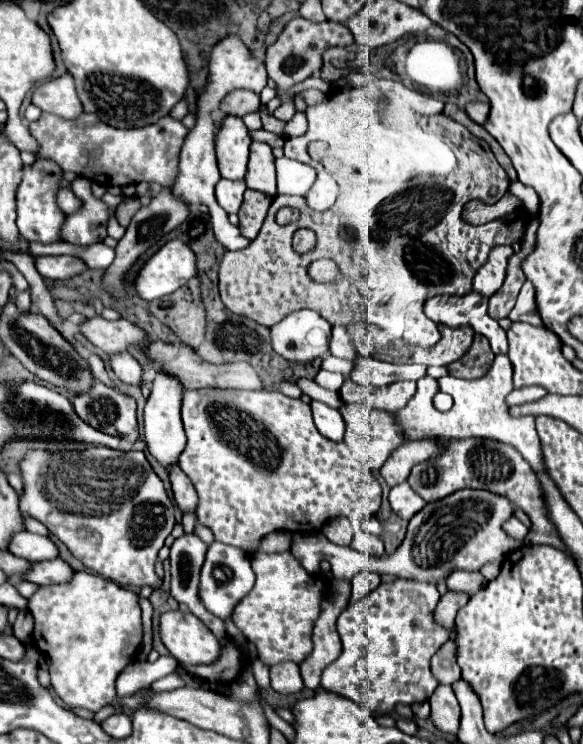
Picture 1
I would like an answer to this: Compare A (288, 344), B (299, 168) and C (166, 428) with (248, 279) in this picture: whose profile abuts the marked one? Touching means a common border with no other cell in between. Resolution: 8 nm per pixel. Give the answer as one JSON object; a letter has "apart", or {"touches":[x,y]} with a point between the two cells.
{"A":{"touches":[302,309]},"B":{"touches":[293,194]},"C":"apart"}

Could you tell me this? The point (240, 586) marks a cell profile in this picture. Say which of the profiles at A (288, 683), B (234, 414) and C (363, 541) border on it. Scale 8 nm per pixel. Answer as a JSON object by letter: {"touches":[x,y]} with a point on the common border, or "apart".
{"A":"apart","B":{"touches":[233,545]},"C":"apart"}

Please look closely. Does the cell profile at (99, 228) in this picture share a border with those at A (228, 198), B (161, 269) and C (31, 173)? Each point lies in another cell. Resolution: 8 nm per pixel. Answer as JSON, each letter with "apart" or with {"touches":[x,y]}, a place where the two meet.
{"A":"apart","B":"apart","C":{"touches":[63,226]}}

